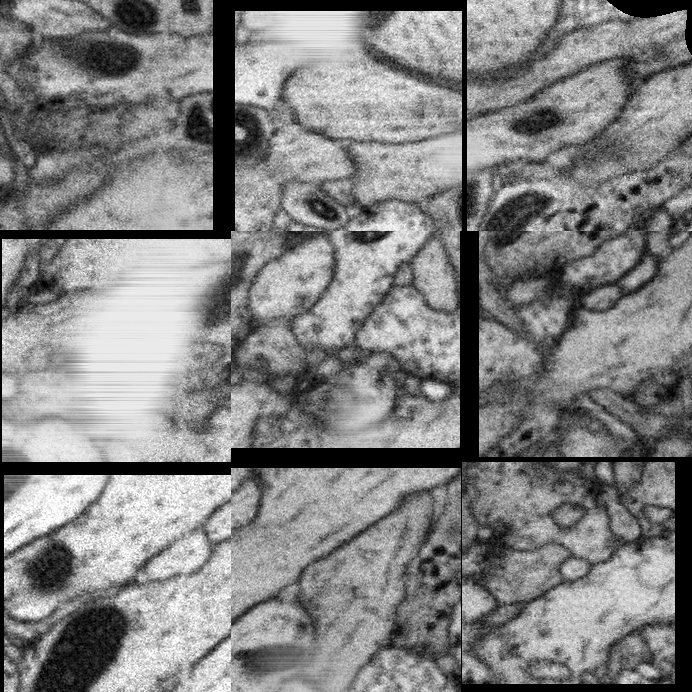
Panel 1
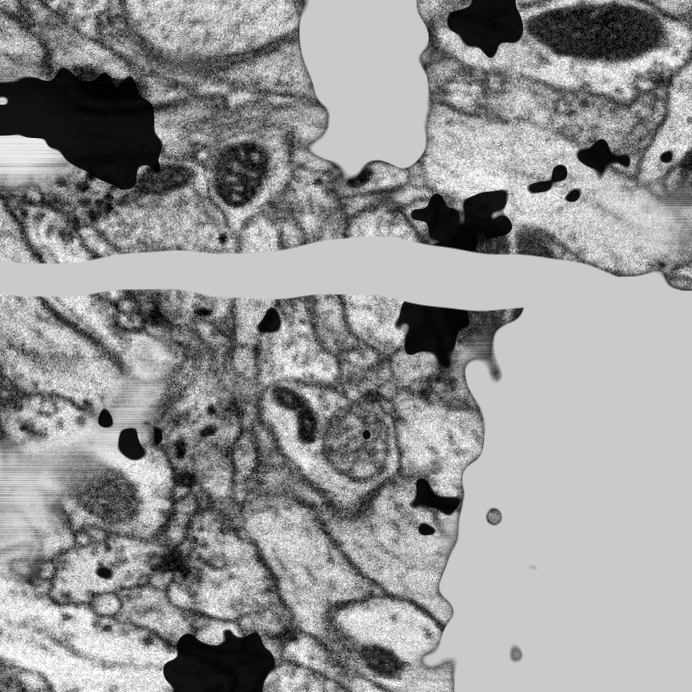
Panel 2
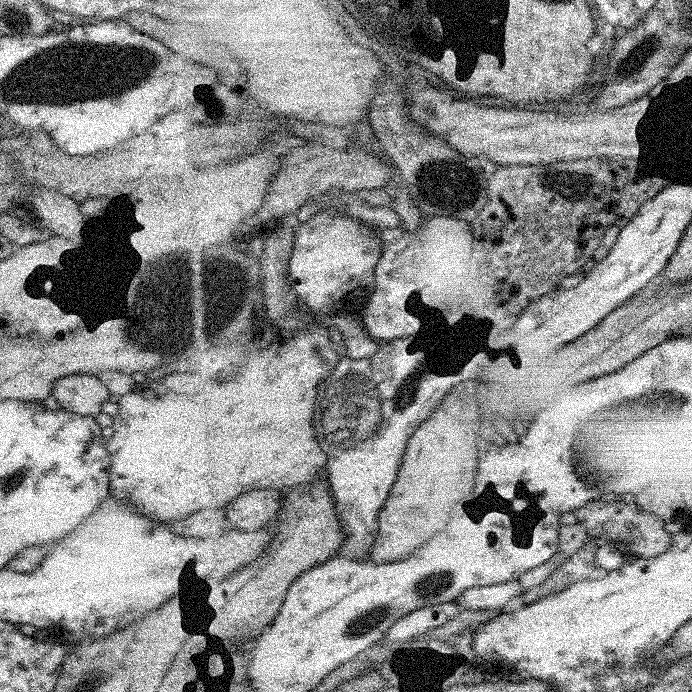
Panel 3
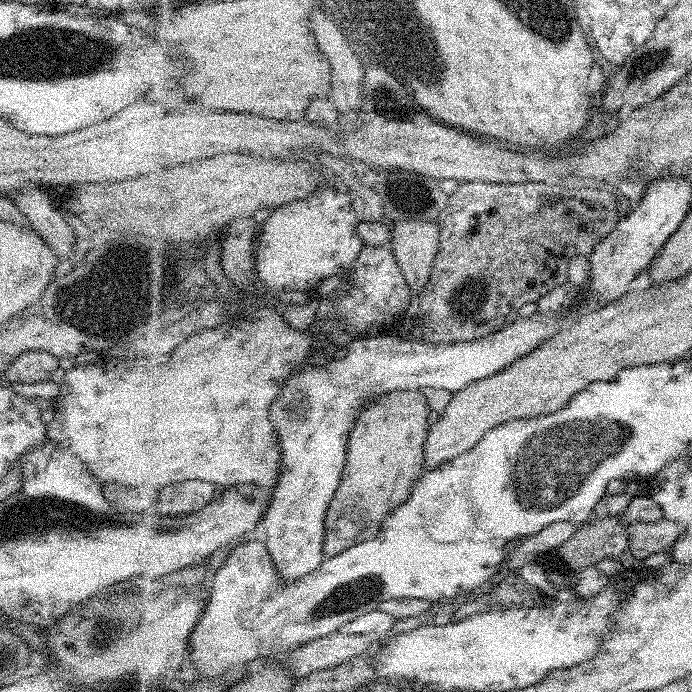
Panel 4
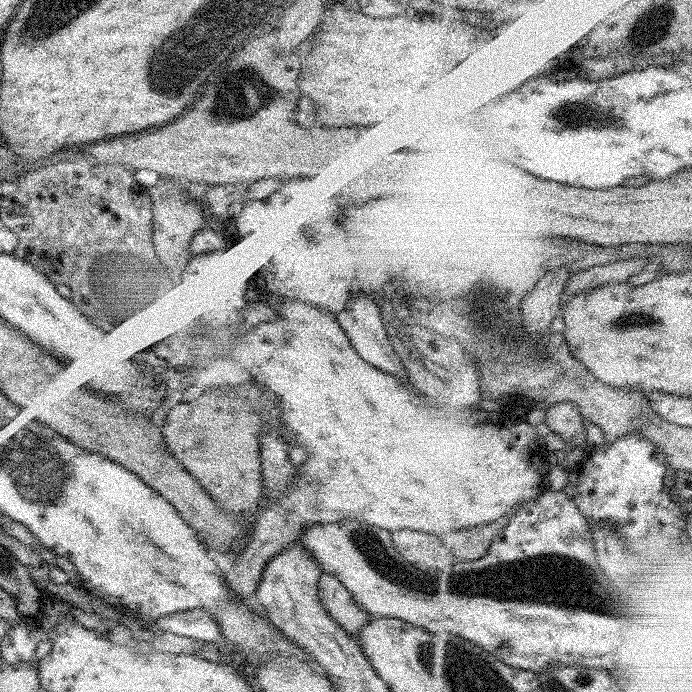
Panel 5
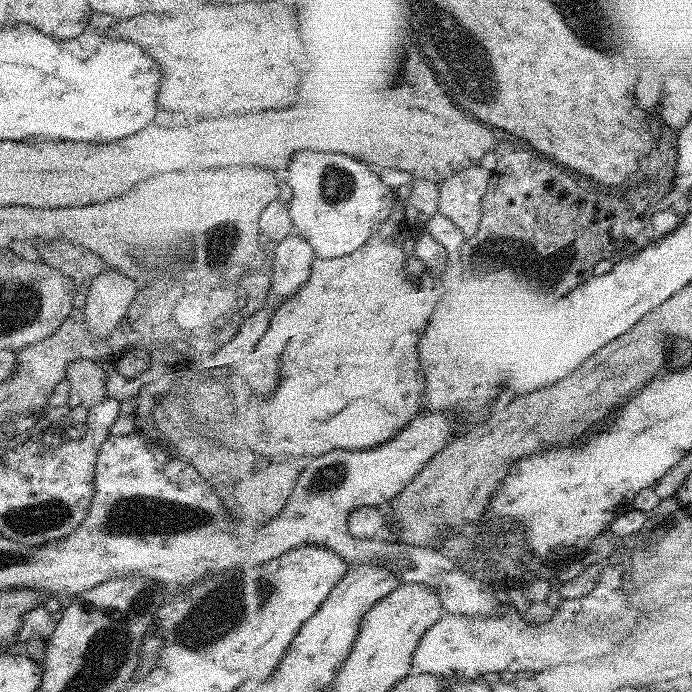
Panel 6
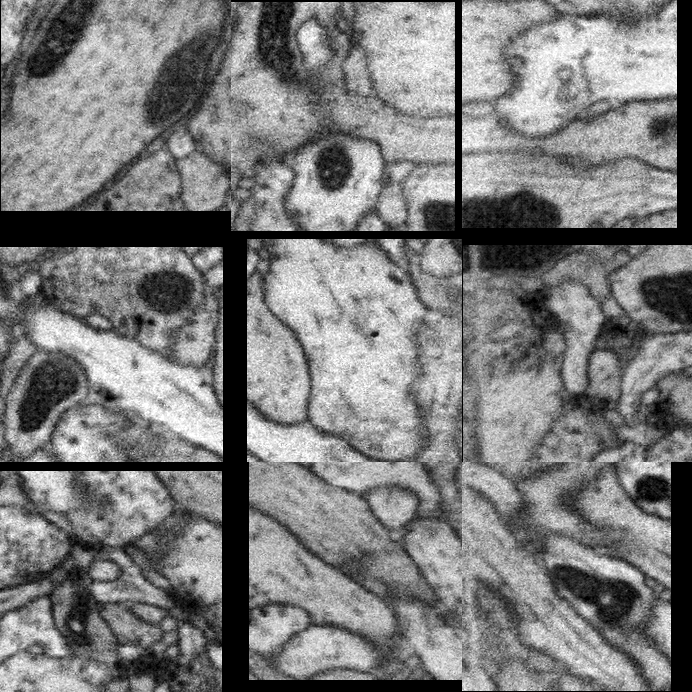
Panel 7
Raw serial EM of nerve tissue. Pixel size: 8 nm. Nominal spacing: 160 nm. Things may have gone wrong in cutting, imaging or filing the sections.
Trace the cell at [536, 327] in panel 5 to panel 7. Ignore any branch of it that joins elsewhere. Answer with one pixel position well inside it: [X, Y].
[584, 319]

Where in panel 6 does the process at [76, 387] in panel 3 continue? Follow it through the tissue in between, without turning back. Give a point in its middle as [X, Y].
[86, 381]

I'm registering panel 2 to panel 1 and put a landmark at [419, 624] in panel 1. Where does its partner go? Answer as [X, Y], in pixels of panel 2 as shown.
[269, 642]

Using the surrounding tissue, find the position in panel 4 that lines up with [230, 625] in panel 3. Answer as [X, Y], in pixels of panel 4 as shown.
[159, 614]

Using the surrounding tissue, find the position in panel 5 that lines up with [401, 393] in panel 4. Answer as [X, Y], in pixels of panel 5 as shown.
[196, 415]

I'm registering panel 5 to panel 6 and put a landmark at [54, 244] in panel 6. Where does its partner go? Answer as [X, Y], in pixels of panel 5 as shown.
[594, 281]

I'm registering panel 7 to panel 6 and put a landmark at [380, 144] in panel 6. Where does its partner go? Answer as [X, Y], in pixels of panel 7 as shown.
[277, 150]

